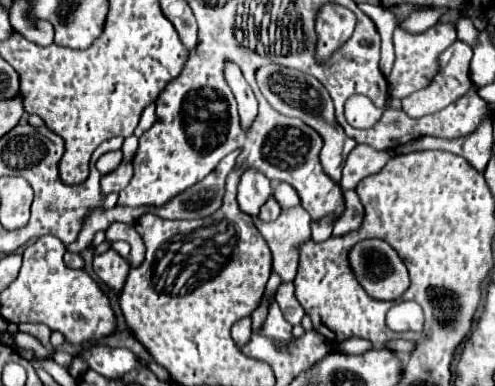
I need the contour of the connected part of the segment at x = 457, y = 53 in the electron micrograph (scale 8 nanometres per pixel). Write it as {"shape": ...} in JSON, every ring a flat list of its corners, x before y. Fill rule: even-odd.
{"shape":[[455,42,453,46,449,46,445,52,439,54,439,72,435,74,435,78,431,80,431,84,427,84,427,88,413,92,411,96,405,96,401,100,403,110,411,116,427,116,427,114,435,114,439,110,443,110,445,106,449,106,451,102,455,102,457,98,461,98,473,84,469,80,469,62,471,62,471,48,465,42]]}

